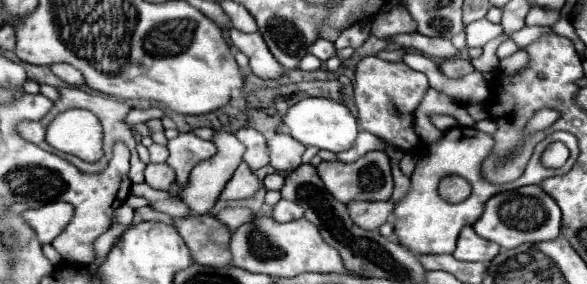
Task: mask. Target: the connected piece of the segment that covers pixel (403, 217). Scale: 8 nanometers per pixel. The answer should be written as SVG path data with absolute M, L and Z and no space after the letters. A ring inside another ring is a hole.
M454 126L444 132L444 136L432 144L426 144L426 152L418 158L416 170L412 174L412 184L406 196L394 206L394 234L400 244L408 246L414 254L452 254L460 230L466 224L474 224L484 212L486 202L504 192L504 186L490 186L480 176L480 162L490 154L490 134L476 128ZM468 144L468 152L462 154L462 146ZM444 176L460 176L470 182L472 194L460 202L450 204L438 194L438 184Z

